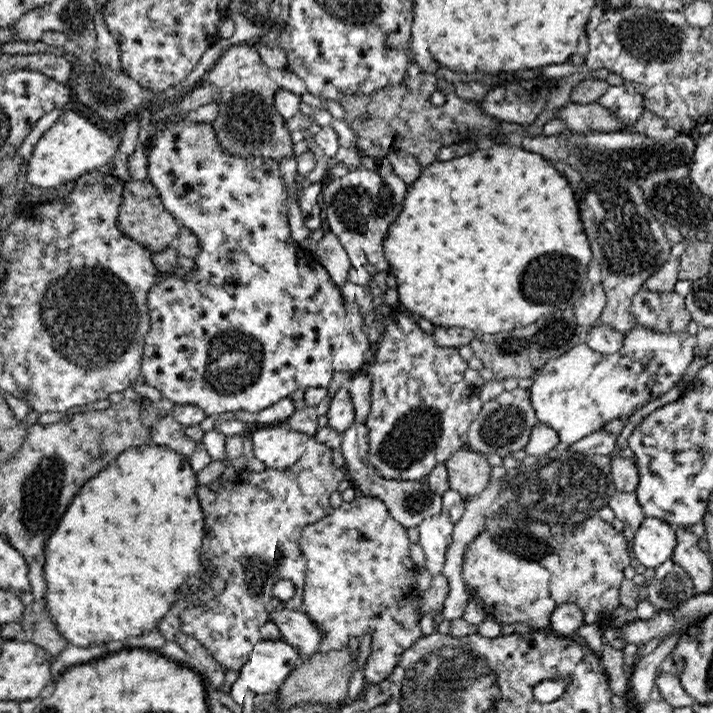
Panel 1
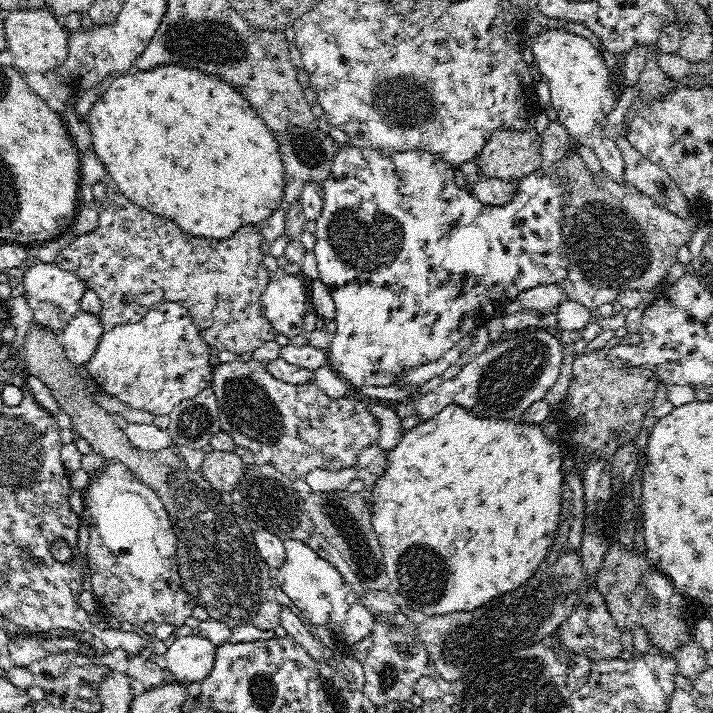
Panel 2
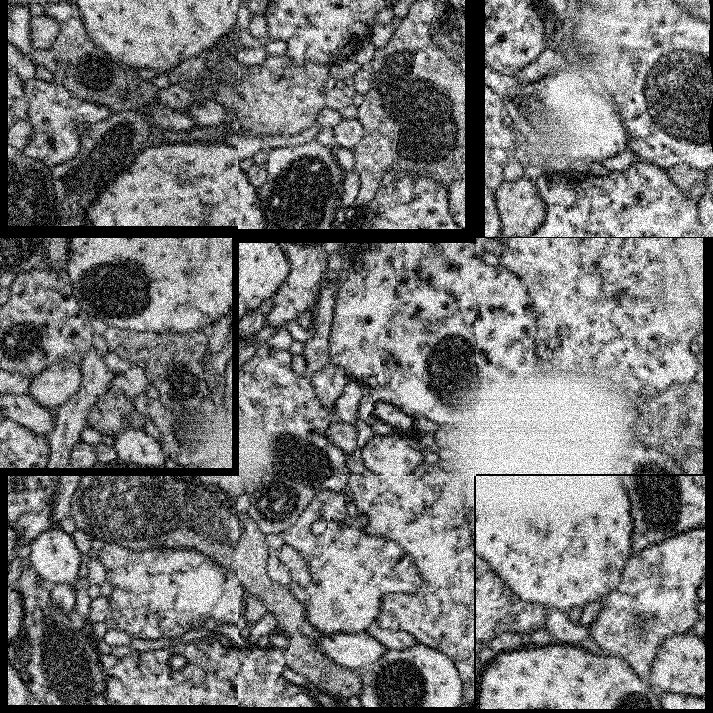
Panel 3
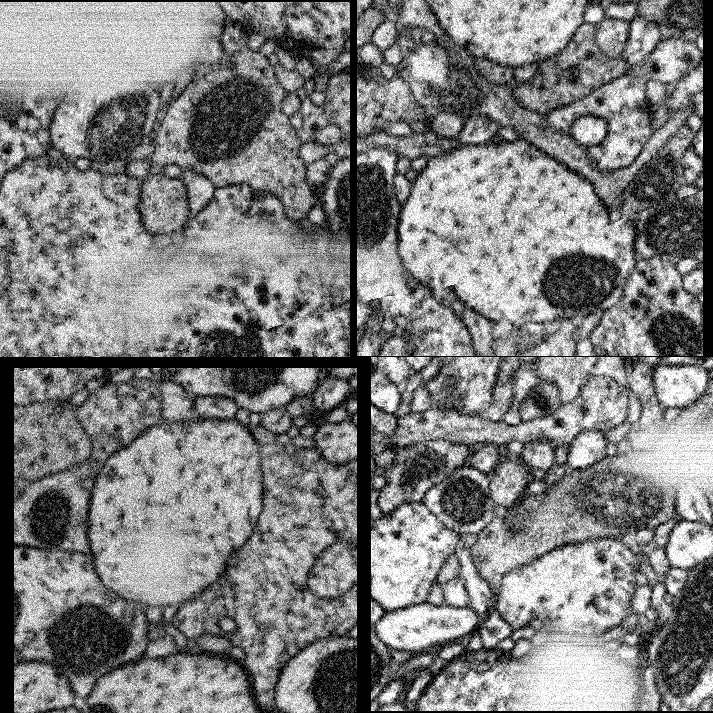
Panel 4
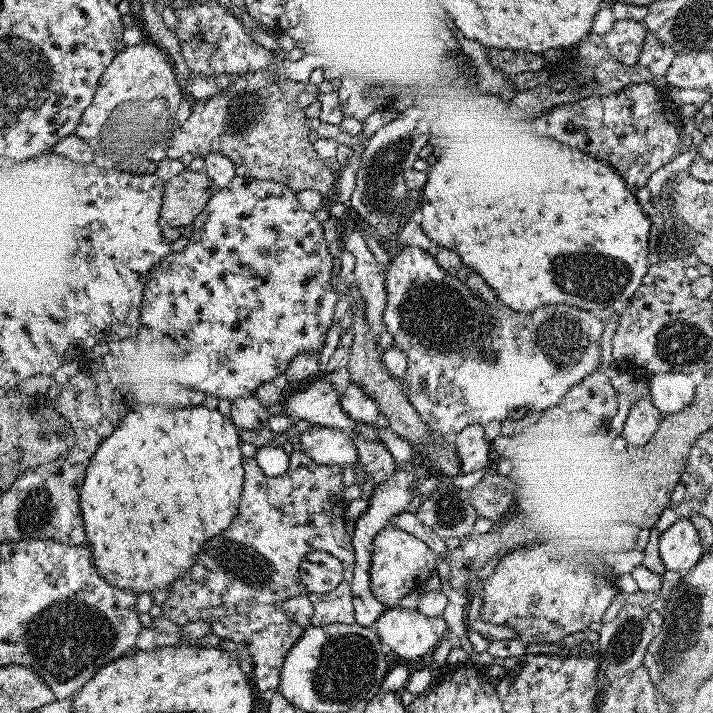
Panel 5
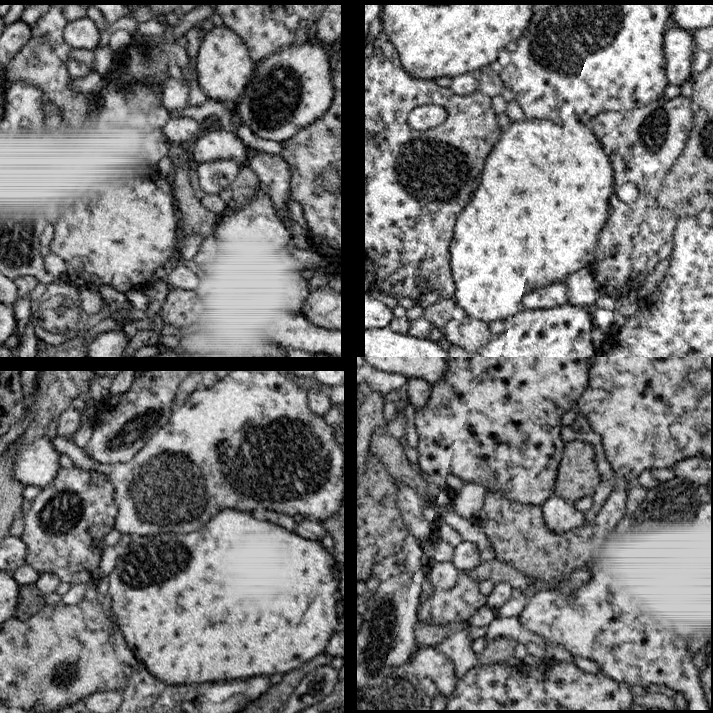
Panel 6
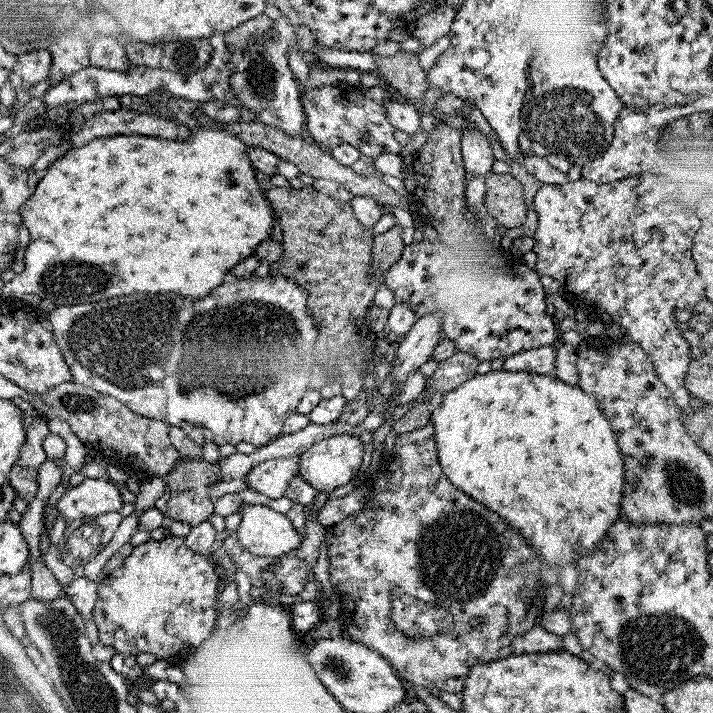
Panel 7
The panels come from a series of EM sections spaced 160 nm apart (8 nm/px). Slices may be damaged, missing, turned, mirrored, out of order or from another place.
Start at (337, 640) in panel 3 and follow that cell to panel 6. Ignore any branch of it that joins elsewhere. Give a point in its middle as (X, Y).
(218, 144)

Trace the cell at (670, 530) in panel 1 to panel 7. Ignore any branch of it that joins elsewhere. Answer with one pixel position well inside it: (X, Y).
(6, 550)

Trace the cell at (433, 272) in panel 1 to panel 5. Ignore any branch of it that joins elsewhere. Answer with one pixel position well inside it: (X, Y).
(537, 221)

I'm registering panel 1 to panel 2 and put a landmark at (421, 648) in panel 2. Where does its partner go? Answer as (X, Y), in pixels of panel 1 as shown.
(639, 279)

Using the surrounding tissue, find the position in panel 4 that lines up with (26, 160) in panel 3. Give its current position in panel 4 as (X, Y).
(644, 156)

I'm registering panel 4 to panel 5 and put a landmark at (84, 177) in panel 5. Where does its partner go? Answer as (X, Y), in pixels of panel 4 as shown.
(72, 183)

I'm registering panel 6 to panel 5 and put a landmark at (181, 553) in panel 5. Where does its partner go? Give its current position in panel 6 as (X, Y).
(497, 158)

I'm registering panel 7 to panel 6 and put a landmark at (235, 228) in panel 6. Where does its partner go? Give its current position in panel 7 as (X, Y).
(268, 560)

